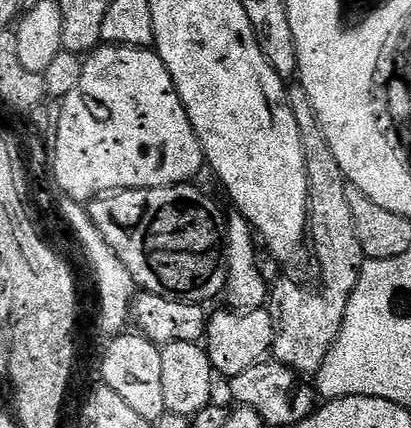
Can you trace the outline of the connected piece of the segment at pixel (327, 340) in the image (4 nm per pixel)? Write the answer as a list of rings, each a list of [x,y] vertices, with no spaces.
[[[292,84],[287,86],[286,100],[292,107],[298,129],[304,129],[300,138],[308,176],[310,249],[312,245],[316,261],[320,264],[320,289],[307,289],[284,277],[277,285],[275,282],[271,286],[266,308],[274,323],[271,356],[289,369],[296,370],[297,374],[316,375],[326,363],[326,357],[342,331],[346,307],[354,295],[354,287],[358,287],[366,258],[354,223],[354,211],[350,211],[350,203],[346,199],[348,179],[342,167],[338,167],[338,159],[334,159],[334,151],[330,151],[330,143],[326,143],[326,135],[316,133],[320,124],[303,85]]]

